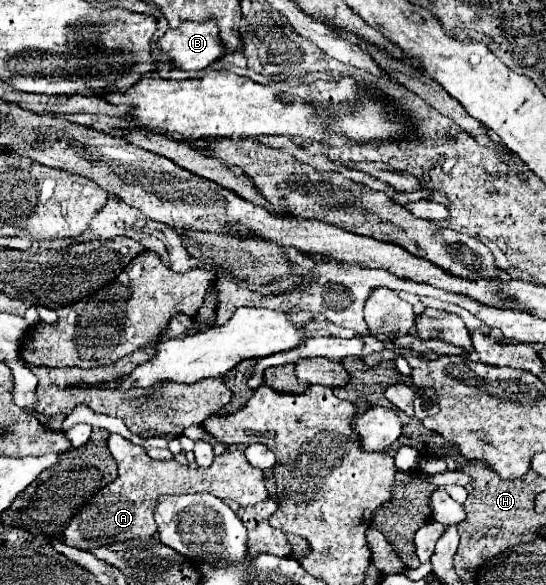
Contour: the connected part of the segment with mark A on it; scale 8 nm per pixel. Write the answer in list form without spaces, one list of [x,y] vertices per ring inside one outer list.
[[[120,435],[108,437],[108,449],[118,463],[118,477],[114,483],[108,483],[90,501],[70,519],[70,525],[64,529],[64,543],[82,551],[90,551],[100,545],[110,545],[114,541],[128,539],[150,539],[156,533],[154,523],[154,505],[158,497],[166,493],[214,493],[220,499],[232,499],[240,507],[256,505],[268,499],[264,487],[264,475],[260,469],[252,467],[242,451],[222,453],[206,469],[180,465],[178,461],[154,461],[142,447],[130,443]]]

